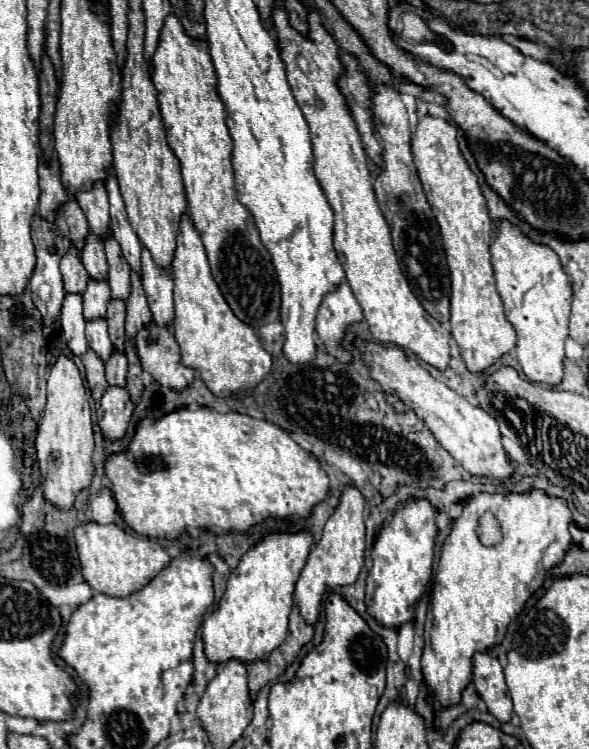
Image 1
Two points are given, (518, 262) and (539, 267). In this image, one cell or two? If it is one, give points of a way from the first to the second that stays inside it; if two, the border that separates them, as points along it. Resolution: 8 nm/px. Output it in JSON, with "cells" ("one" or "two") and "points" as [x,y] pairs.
{"cells":"one","points":[[529,265]]}

